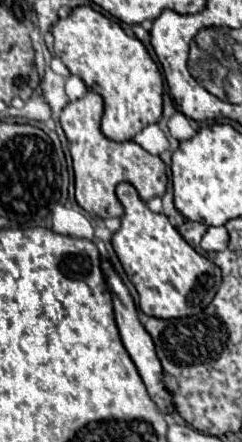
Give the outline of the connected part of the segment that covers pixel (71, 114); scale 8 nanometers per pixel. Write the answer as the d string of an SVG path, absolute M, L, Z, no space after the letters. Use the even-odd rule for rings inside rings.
M89 90L83 98L73 100L65 106L61 114L61 126L69 140L69 150L73 158L77 204L89 214L111 218L111 216L121 216L121 202L115 196L115 186L119 182L133 184L141 200L149 202L151 198L165 194L167 176L163 160L143 150L137 142L113 142L105 138L99 130L101 114L103 114L103 98Z

